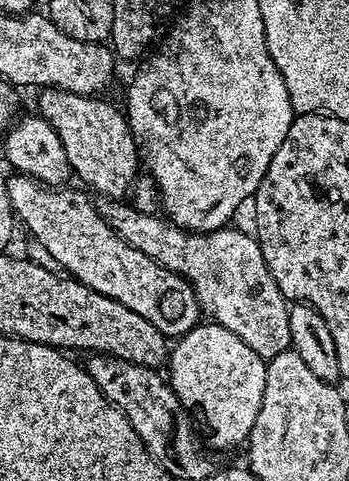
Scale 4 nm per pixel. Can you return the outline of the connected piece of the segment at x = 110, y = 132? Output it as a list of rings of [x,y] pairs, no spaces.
[[[49,88],[43,89],[39,94],[42,95],[38,98],[37,113],[46,119],[59,136],[60,143],[67,152],[71,171],[76,176],[78,173],[79,180],[87,182],[91,186],[89,189],[95,195],[117,200],[125,199],[131,193],[134,180],[140,173],[140,147],[136,144],[125,113],[119,107],[117,110],[110,103],[101,102],[103,99],[98,96],[73,94],[67,90],[51,90]]]

